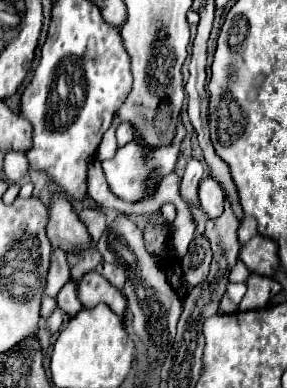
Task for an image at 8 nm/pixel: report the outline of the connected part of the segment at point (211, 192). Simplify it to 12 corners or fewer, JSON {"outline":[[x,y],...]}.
{"outline":[[211,177],[199,185],[199,205],[209,219],[225,209],[225,193]]}

